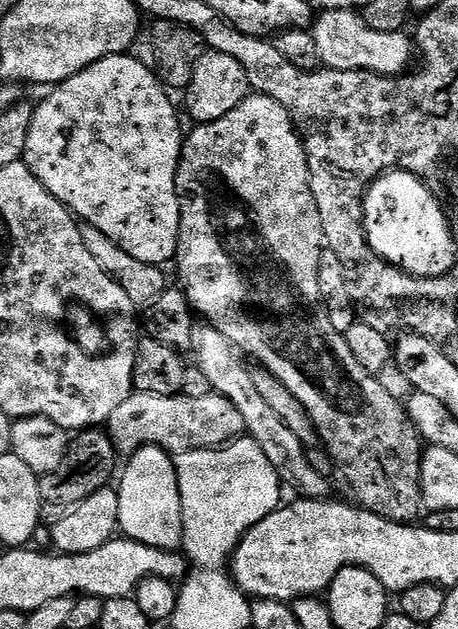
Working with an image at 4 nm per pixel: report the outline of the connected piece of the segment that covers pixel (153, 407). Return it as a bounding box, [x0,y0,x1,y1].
[105,392,244,455]

